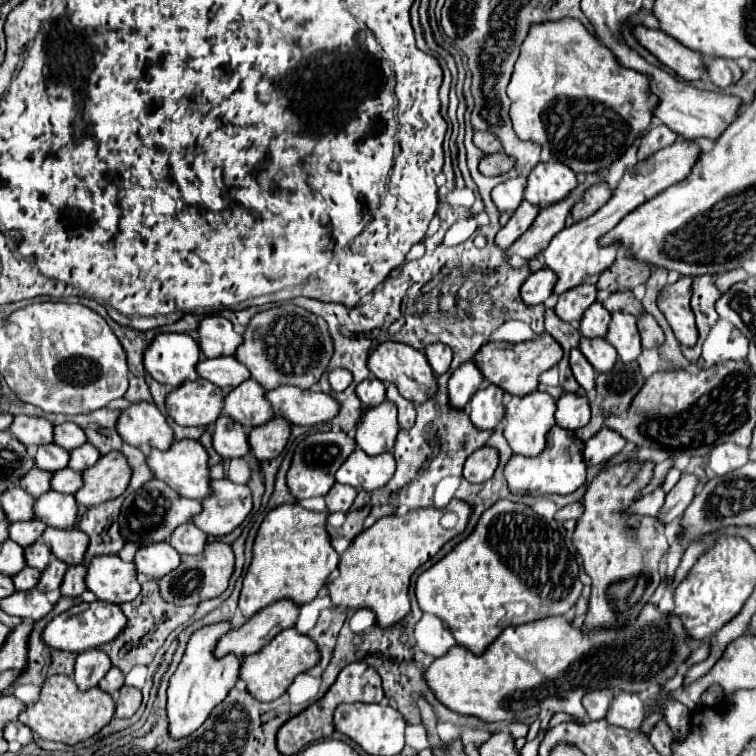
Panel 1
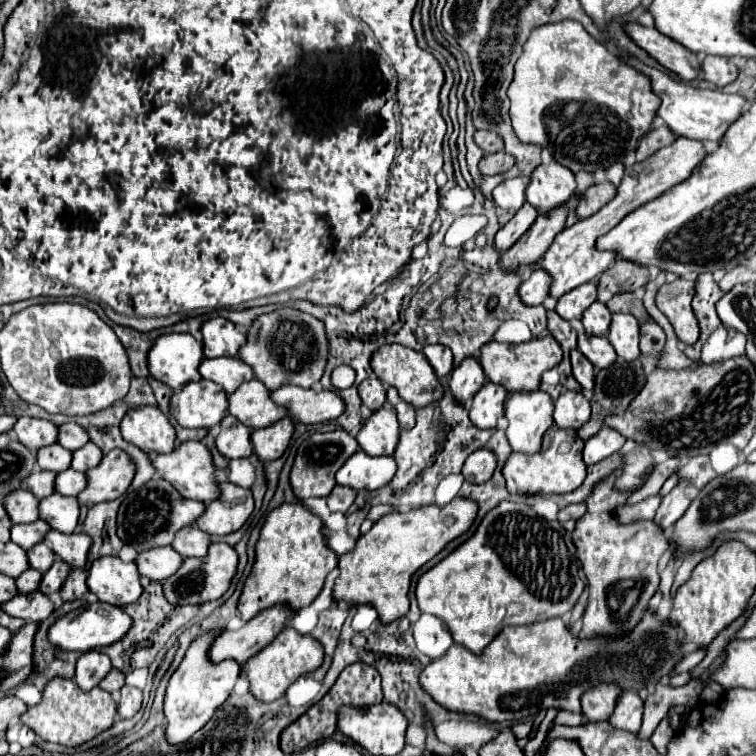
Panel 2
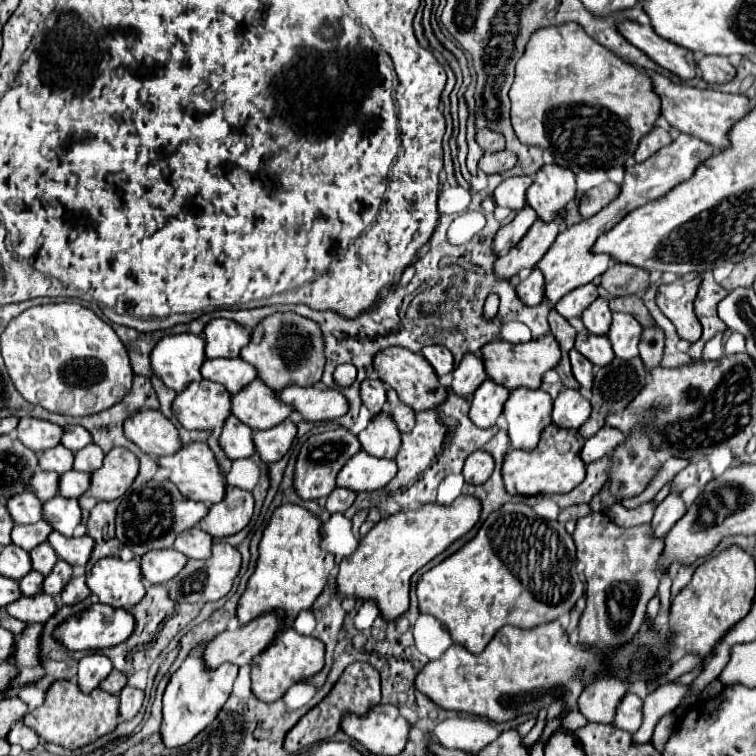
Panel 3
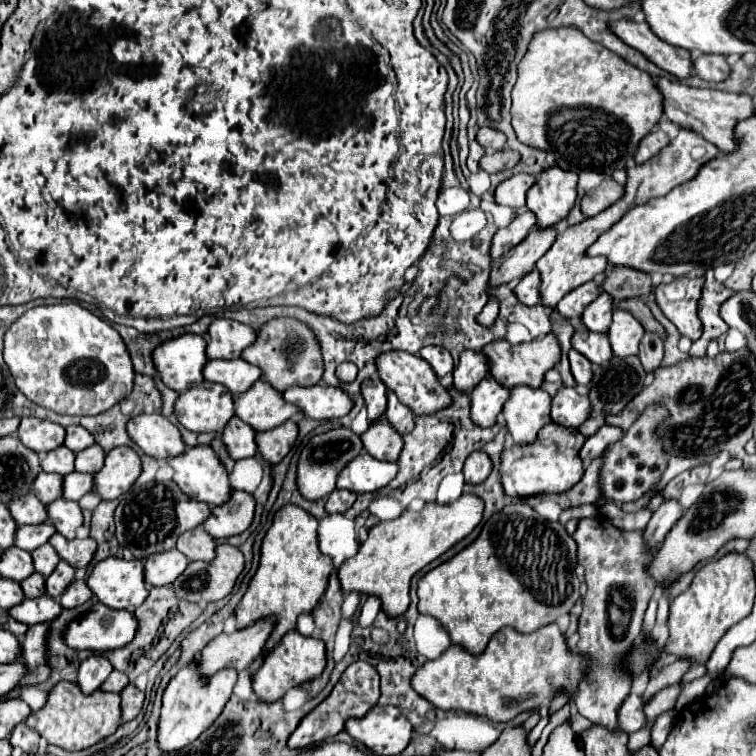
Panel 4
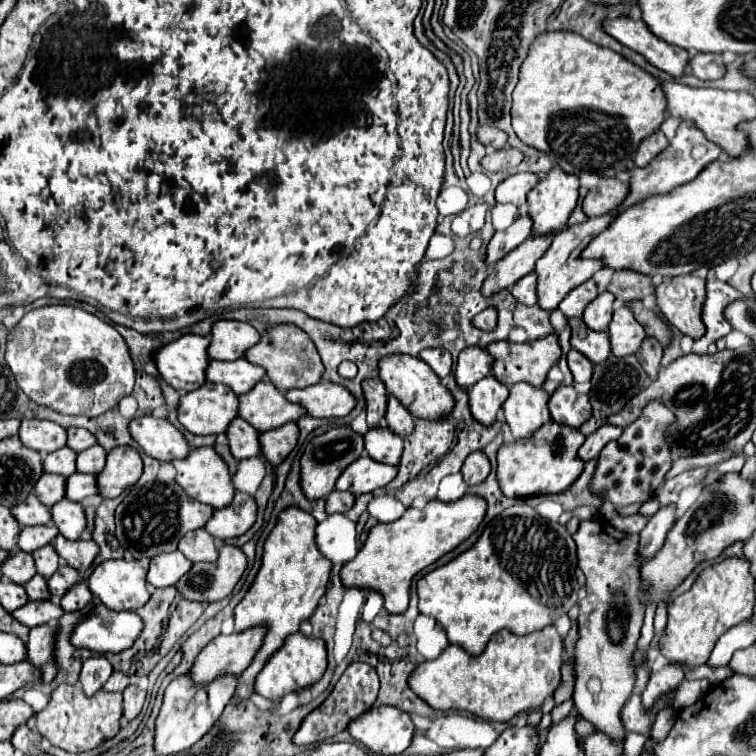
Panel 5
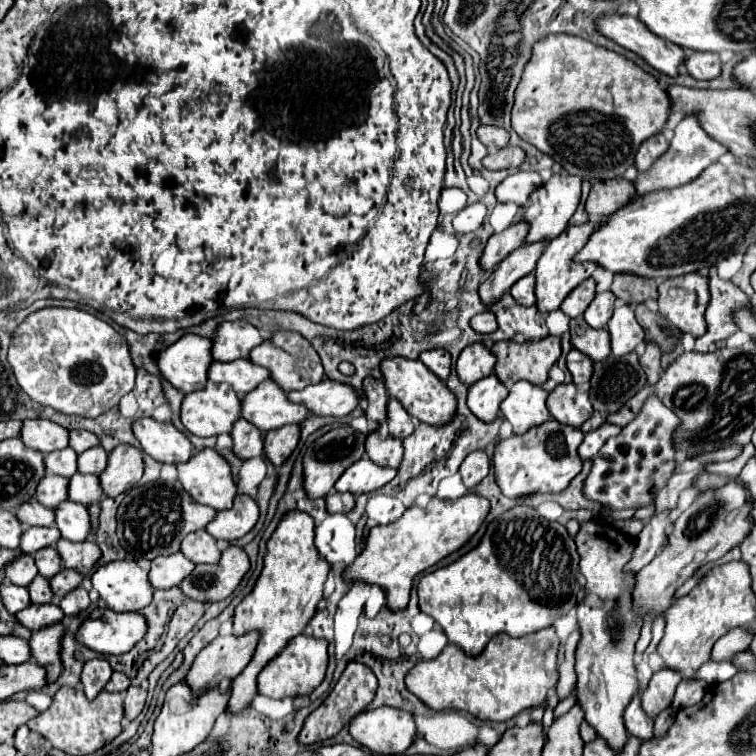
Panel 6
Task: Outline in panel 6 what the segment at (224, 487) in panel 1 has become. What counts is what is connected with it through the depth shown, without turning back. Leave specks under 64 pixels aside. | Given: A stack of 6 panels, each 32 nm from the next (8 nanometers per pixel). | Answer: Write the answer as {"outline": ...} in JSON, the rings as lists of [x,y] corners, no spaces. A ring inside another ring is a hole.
{"outline":[[[238,494],[232,510],[218,512],[214,522],[210,522],[206,530],[216,540],[226,540],[226,542],[238,540],[254,528],[254,524],[258,522],[258,514],[260,510],[256,502],[248,494]]]}

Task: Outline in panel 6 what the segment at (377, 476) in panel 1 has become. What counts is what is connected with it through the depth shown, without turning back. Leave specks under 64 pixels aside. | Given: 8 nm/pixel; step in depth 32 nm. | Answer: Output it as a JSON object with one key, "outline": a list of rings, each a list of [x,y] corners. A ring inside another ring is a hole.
{"outline":[[[362,458],[362,460],[354,462],[354,466],[350,466],[350,470],[346,470],[340,476],[340,480],[336,482],[334,488],[338,492],[350,492],[354,496],[360,496],[360,494],[382,488],[394,476],[396,476],[394,468],[382,468],[382,466],[376,466],[374,462],[370,462],[368,458]]]}

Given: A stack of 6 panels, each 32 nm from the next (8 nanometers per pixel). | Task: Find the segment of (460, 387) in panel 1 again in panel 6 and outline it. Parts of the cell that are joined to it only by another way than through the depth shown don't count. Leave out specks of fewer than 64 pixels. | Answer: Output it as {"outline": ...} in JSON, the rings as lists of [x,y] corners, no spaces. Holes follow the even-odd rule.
{"outline":[[[476,342],[462,350],[458,364],[456,364],[456,372],[458,372],[460,380],[470,386],[472,382],[478,382],[486,374],[492,374],[494,364],[496,364],[496,358],[490,350],[490,344]]]}

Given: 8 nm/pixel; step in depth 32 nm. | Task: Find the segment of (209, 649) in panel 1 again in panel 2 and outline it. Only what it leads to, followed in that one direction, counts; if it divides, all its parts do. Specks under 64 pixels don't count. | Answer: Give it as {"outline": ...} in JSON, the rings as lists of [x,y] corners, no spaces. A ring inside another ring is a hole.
{"outline":[[[218,632],[200,634],[190,644],[182,664],[178,666],[178,670],[172,674],[172,678],[168,682],[166,698],[164,698],[164,716],[166,716],[164,736],[170,744],[188,742],[196,734],[196,730],[200,730],[214,716],[214,710],[218,710],[218,706],[222,706],[222,702],[226,702],[226,698],[230,696],[232,686],[240,674],[240,666],[232,660],[224,660],[220,664],[212,664],[208,660],[208,648],[216,636],[218,636]]]}

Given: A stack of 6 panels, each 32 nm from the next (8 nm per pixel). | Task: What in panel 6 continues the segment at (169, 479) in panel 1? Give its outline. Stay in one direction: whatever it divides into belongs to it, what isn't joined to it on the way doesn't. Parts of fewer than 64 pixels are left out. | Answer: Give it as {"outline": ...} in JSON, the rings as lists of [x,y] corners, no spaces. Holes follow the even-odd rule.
{"outline":[[[204,448],[190,462],[178,464],[178,480],[196,502],[212,506],[218,512],[230,510],[238,494],[230,464],[212,448]]]}

